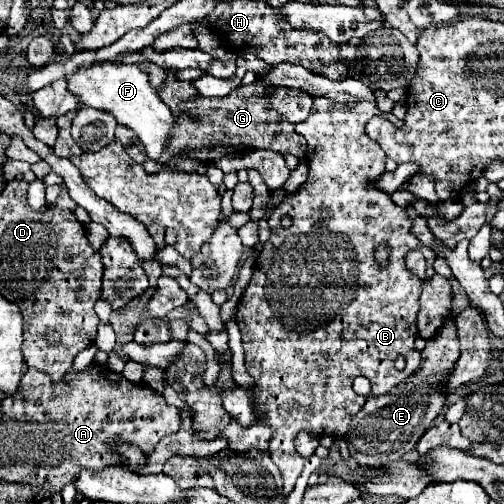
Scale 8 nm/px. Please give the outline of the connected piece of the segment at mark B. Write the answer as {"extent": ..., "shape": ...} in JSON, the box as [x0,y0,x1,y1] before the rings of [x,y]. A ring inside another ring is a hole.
{"extent":[237,98,435,496],"shape":[[[315,98],[313,100],[313,108],[309,112],[309,118],[301,124],[295,124],[295,130],[297,134],[301,134],[305,140],[307,140],[307,154],[305,154],[305,160],[309,164],[309,180],[305,184],[305,188],[301,188],[295,198],[287,198],[283,200],[269,216],[269,226],[271,226],[271,238],[263,244],[263,250],[261,254],[257,256],[255,260],[255,270],[253,270],[253,276],[251,276],[251,282],[249,286],[245,288],[241,300],[239,300],[239,306],[237,306],[237,324],[239,324],[239,330],[243,334],[243,350],[245,350],[245,368],[247,372],[251,374],[253,378],[253,386],[249,388],[249,394],[253,398],[253,402],[257,404],[257,416],[259,420],[265,424],[265,426],[271,426],[273,428],[273,436],[271,436],[271,442],[269,442],[269,454],[271,454],[271,460],[277,464],[277,468],[281,470],[283,474],[283,494],[287,496],[299,474],[303,472],[304,459],[299,456],[299,452],[295,450],[293,446],[293,440],[297,436],[299,430],[307,430],[315,436],[323,436],[323,434],[333,434],[335,438],[341,438],[353,416],[363,408],[363,404],[369,400],[369,396],[359,396],[355,394],[353,390],[353,380],[357,376],[365,376],[371,380],[371,396],[381,396],[381,394],[389,394],[397,384],[405,382],[417,368],[419,368],[419,350],[415,350],[415,338],[417,338],[417,312],[419,312],[419,294],[421,294],[421,278],[415,276],[407,266],[405,266],[405,256],[411,252],[411,250],[419,250],[425,260],[427,260],[427,274],[425,278],[431,278],[435,272],[433,272],[433,262],[435,262],[435,254],[423,246],[411,232],[409,232],[409,226],[411,226],[411,220],[407,218],[405,210],[399,208],[389,194],[381,192],[381,190],[375,190],[371,186],[371,182],[381,176],[385,172],[385,152],[381,150],[379,144],[375,144],[367,132],[365,132],[365,126],[367,122],[373,118],[373,116],[381,116],[379,108],[375,102],[349,102],[349,104],[337,104],[329,98]],[[281,216],[291,216],[293,218],[293,226],[291,228],[281,228],[279,224],[279,218]],[[385,244],[389,248],[389,260],[385,262],[385,266],[379,266],[377,260],[375,260],[375,250],[377,246]],[[397,356],[403,356],[405,358],[405,368],[403,370],[397,370],[395,368],[395,358]]]}

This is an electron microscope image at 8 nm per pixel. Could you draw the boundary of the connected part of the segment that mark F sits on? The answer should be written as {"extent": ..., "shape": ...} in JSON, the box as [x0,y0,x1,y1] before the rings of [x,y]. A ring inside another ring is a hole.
{"extent":[67,62,175,160],"shape":[[[99,62],[87,70],[79,70],[67,76],[67,84],[69,90],[83,100],[85,106],[109,112],[111,116],[115,116],[117,124],[131,128],[145,146],[145,152],[151,160],[161,158],[163,150],[169,146],[171,130],[175,126],[175,116],[167,108],[167,104],[159,98],[159,94],[153,92],[153,88],[149,86],[149,78],[139,64]]]}

